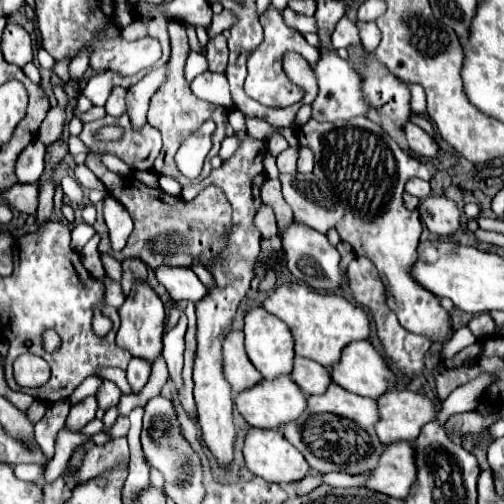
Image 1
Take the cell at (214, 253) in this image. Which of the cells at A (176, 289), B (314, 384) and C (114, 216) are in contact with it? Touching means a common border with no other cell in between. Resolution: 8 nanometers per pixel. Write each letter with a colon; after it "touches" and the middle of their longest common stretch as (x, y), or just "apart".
A: touches (173, 266)
B: apart
C: touches (130, 218)

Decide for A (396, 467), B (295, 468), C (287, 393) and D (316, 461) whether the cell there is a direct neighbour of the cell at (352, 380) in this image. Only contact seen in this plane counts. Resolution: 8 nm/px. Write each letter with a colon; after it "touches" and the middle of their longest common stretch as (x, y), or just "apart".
A: apart
B: apart
C: apart
D: touches (353, 392)

